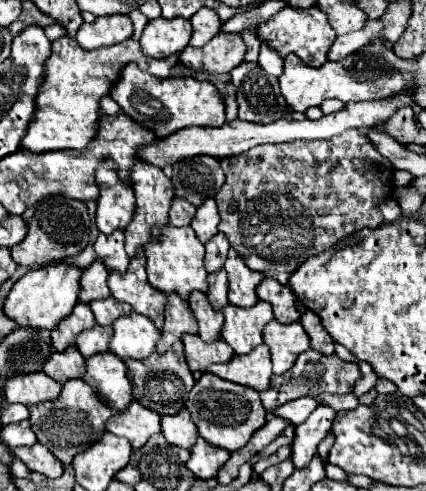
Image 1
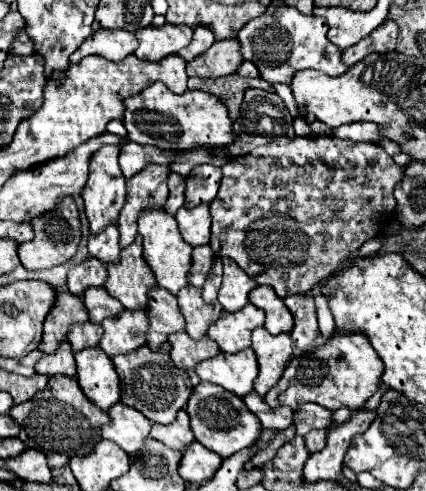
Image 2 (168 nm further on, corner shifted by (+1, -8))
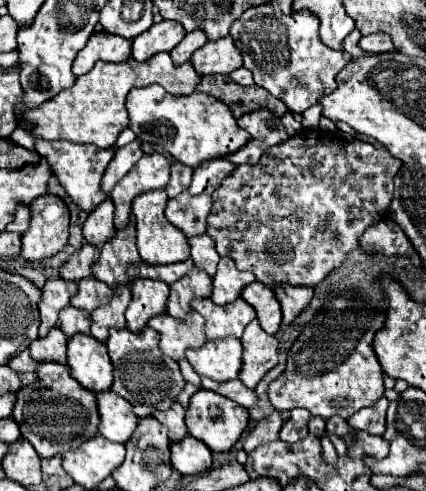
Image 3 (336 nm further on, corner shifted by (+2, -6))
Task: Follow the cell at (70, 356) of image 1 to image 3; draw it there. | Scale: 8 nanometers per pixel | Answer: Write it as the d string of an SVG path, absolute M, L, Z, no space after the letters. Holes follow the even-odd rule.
M54 326L46 338L38 338L30 344L30 354L38 362L66 364L66 342L68 338L64 336L64 332Z

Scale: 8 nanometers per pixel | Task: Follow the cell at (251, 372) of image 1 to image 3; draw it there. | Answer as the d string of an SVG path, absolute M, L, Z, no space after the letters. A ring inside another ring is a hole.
M236 338L208 340L202 348L186 350L186 360L200 374L216 382L228 382L238 378L242 366L242 344Z

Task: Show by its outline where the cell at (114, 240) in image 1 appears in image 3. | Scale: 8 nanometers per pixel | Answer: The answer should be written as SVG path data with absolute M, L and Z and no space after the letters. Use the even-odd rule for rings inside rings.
M106 198L100 206L96 206L96 210L92 210L92 214L88 214L84 228L82 228L88 244L102 246L104 242L108 242L108 238L112 238L112 234L114 234L112 216L114 216L114 206L112 206L110 198Z

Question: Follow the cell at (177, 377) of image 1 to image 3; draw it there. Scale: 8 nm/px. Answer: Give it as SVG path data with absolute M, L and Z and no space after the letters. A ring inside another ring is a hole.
M146 326L140 334L132 334L128 328L110 330L110 338L106 342L114 366L114 384L110 390L128 400L136 416L150 416L156 410L168 410L186 384L180 374L178 362L168 358L158 348L158 338L160 336L156 334L156 330Z

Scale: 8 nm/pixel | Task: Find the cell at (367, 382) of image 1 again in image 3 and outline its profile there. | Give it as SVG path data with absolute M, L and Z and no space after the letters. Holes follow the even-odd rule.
M323 436L320 438L320 441L323 459L328 463L335 462L338 459L338 455L330 439L327 436Z

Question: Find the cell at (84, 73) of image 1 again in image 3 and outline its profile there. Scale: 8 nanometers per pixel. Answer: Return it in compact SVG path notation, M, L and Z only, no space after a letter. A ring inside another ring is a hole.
M156 54L150 58L150 62L136 62L130 58L130 62L120 64L108 64L108 62L96 62L96 66L80 76L76 84L68 90L62 90L56 98L44 102L38 108L32 108L24 114L24 120L34 122L36 128L28 134L18 126L12 134L12 140L28 150L34 148L36 138L44 140L70 140L78 144L94 144L98 148L114 148L118 134L128 128L128 112L126 112L126 96L136 86L150 86L150 84L162 84L168 92L174 94L192 94L196 84L200 82L200 74L192 68L190 62L182 66L174 66L170 54Z

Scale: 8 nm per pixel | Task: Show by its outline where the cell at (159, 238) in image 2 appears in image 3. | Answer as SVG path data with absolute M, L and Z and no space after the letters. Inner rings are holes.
M150 190L146 194L138 194L132 200L132 212L136 216L136 232L138 232L138 252L140 258L148 264L174 264L190 258L186 236L180 234L180 230L176 230L176 226L172 226L164 216L166 202L168 196L164 190L154 190L154 192Z

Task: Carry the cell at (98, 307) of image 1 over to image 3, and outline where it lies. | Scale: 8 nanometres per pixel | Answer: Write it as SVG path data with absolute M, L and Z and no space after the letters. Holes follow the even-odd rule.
M82 278L78 282L78 292L76 296L72 296L70 304L92 312L100 304L106 304L110 298L112 298L110 286L104 286L104 282L100 282L98 278Z

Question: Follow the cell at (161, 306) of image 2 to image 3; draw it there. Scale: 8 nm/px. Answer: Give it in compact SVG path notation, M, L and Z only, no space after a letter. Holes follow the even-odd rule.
M132 280L132 302L126 310L126 326L128 330L140 334L146 328L152 316L166 312L168 302L168 284L160 280Z

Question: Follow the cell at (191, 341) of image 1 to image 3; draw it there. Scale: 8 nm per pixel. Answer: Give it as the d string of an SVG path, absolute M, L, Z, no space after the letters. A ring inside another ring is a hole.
M190 310L184 320L172 318L170 314L160 314L152 318L148 326L158 330L160 350L174 360L182 360L186 348L198 348L206 342L204 318L196 310Z

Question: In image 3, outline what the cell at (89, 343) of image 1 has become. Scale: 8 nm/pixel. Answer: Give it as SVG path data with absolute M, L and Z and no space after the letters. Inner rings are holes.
M66 306L60 312L58 326L68 338L78 334L78 332L90 334L90 314L86 310L80 310L80 308L74 308L74 306Z

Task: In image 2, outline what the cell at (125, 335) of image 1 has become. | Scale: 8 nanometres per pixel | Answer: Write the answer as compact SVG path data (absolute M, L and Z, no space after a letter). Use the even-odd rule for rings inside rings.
M125 310L115 318L107 318L103 322L103 338L99 342L101 350L113 358L117 354L129 354L141 346L145 346L145 336L149 328L149 318L141 310Z

